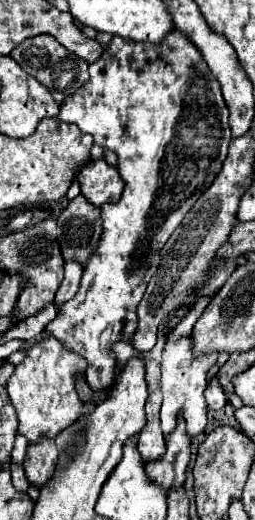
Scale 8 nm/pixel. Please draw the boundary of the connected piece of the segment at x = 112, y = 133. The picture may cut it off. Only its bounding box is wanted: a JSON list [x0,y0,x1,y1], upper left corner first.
[46,27,232,391]

